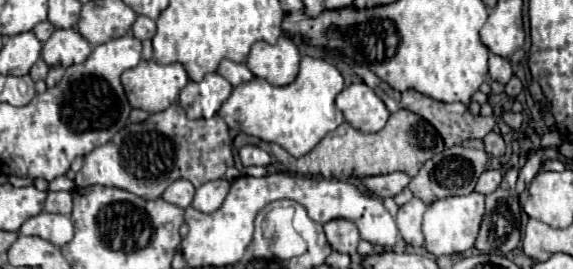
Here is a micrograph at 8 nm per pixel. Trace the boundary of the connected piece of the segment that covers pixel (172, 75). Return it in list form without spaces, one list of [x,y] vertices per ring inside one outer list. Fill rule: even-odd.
[[[141,60],[135,68],[123,72],[121,82],[133,108],[161,112],[177,102],[189,76],[179,62],[159,64],[155,60]]]

